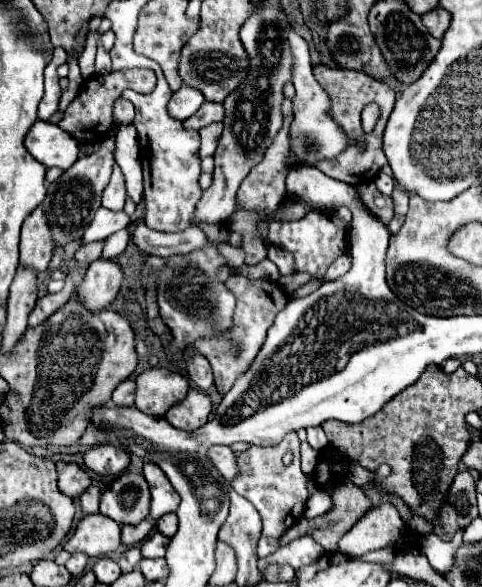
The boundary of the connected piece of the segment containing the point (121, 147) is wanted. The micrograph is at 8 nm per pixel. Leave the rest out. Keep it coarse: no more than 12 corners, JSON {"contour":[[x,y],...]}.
{"contour":[[122,125],[114,159],[126,177],[126,191],[142,201],[138,133]]}

